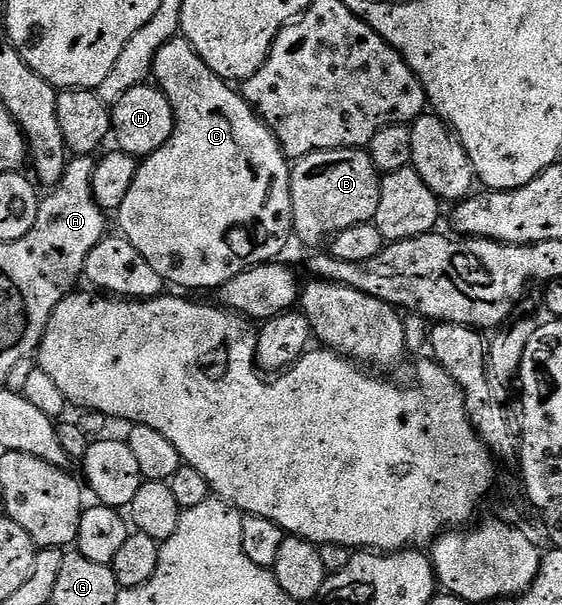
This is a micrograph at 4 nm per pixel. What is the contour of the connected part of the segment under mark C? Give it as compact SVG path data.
M179 35L173 37L168 43L164 43L164 47L160 49L154 60L152 77L162 94L172 103L174 130L168 143L164 143L164 147L157 149L151 157L145 158L139 164L136 179L132 179L132 187L128 187L128 195L124 195L124 203L120 203L120 207L116 211L118 225L122 228L119 230L121 236L126 237L128 243L132 243L132 247L136 247L136 251L140 251L140 255L144 255L144 259L148 259L148 263L161 275L163 282L170 284L171 281L172 284L179 285L182 288L179 290L182 291L190 291L186 289L216 291L224 283L228 283L228 279L240 275L246 269L277 260L279 258L277 256L285 249L289 239L291 241L293 236L290 181L292 165L279 145L277 137L262 121L257 111L242 98L241 92L231 82L214 74L212 67L208 67L208 63L204 63L204 59L200 59L200 55L194 50L192 43L185 37Z

